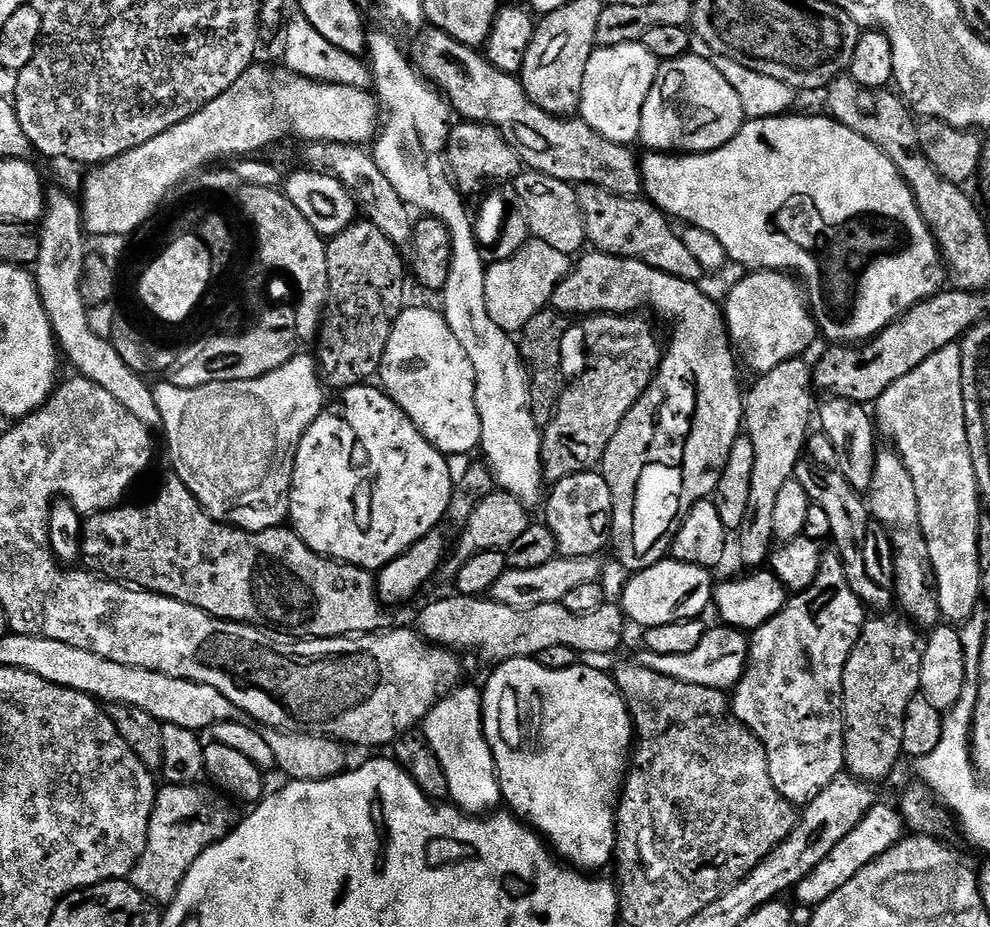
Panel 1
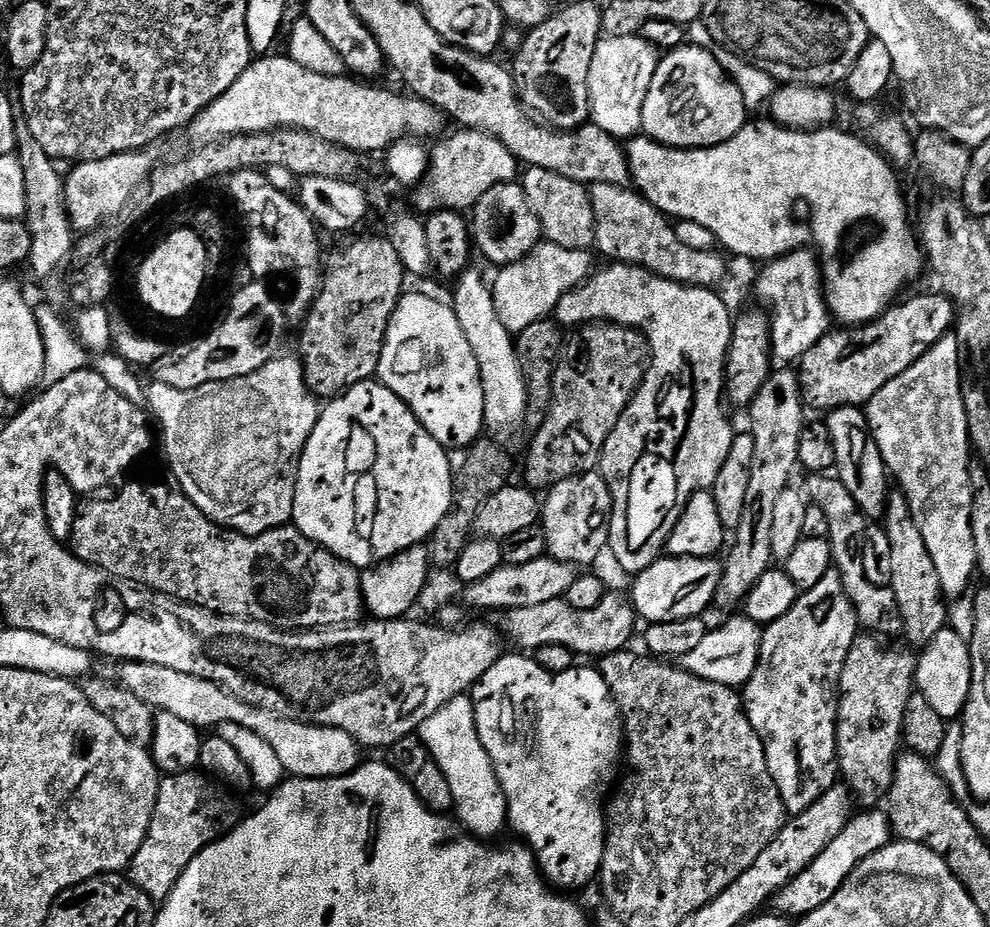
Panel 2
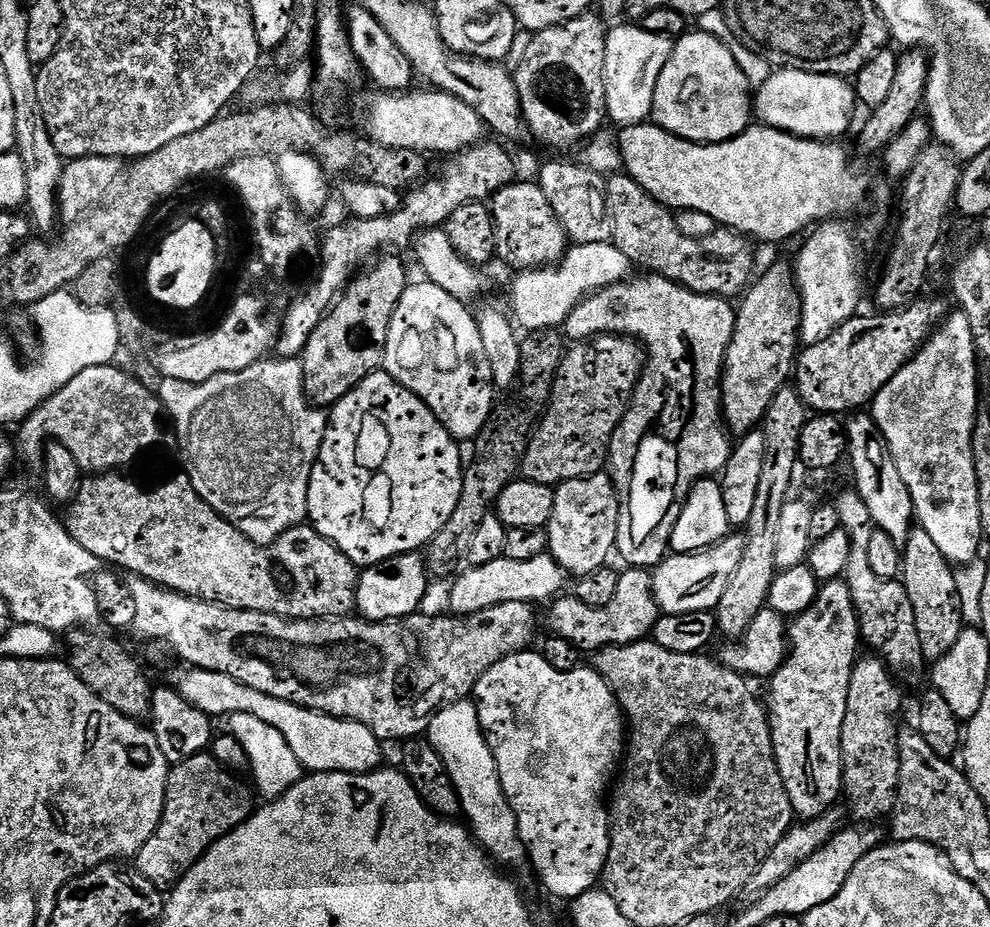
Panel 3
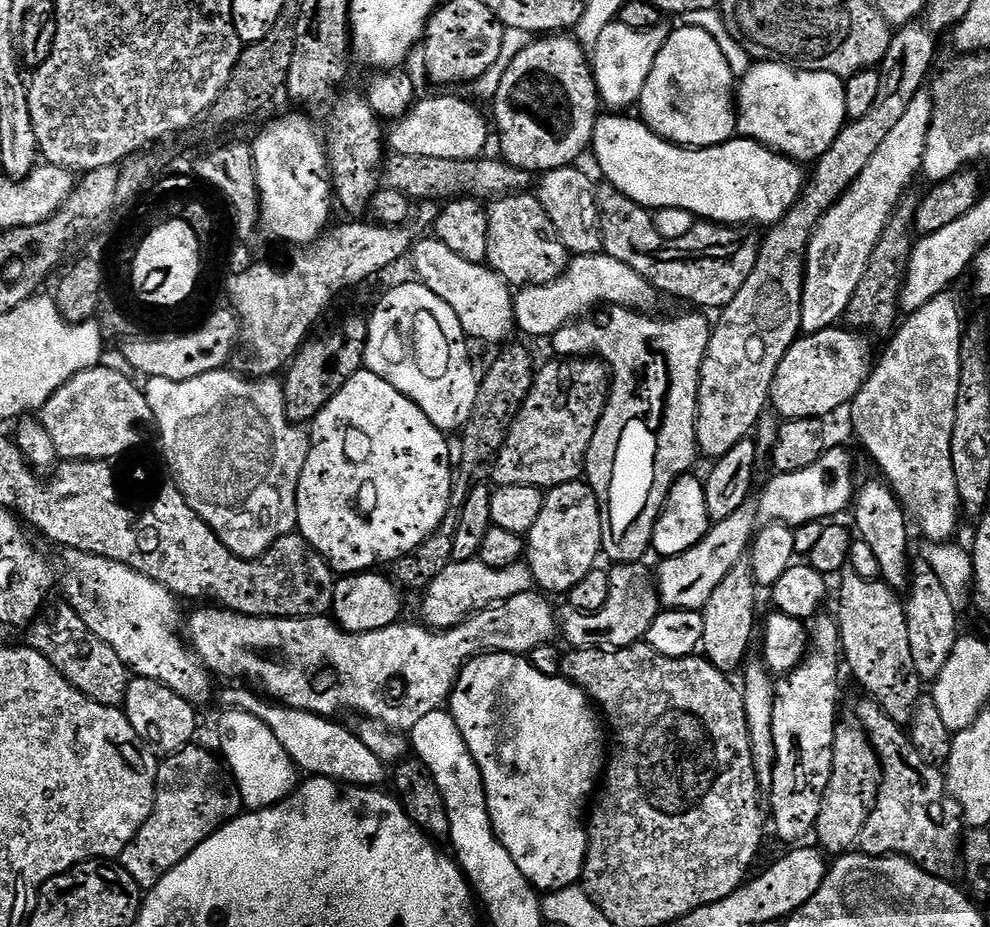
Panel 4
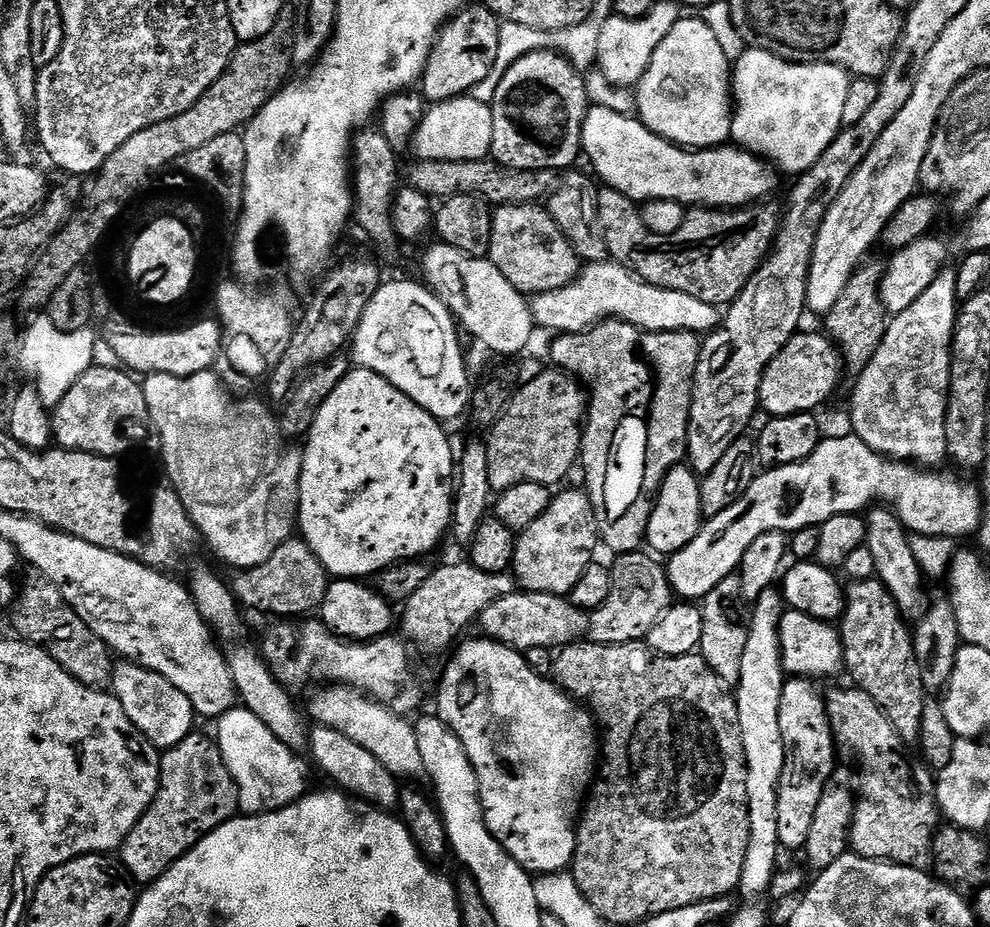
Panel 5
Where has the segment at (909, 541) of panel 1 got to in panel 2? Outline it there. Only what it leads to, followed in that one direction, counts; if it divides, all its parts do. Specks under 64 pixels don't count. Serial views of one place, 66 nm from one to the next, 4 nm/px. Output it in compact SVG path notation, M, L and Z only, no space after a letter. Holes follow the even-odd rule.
M896 490L893 496L891 493L887 497L882 527L884 533L890 538L891 585L880 587L876 583L872 583L872 590L874 590L874 594L878 594L878 598L872 598L870 602L858 602L856 598L851 598L852 607L857 604L884 604L884 592L888 596L894 596L896 601L892 603L892 608L888 610L886 618L882 618L882 621L878 622L878 630L883 635L896 633L900 624L898 620L900 616L901 622L904 623L904 632L908 635L907 643L912 646L917 646L916 644L927 646L943 628L949 627L950 604L940 585L934 560L926 548L926 542L915 524L911 508L902 491Z

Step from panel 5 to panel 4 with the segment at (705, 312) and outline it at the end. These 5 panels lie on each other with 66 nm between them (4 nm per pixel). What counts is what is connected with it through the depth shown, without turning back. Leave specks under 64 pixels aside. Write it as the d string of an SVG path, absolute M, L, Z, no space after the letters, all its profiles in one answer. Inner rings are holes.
M603 251L586 256L573 255L568 267L556 279L542 286L521 288L514 296L514 324L528 336L550 338L559 328L573 320L599 309L617 304L623 308L652 310L656 304L657 289L641 276L631 263L605 254Z

